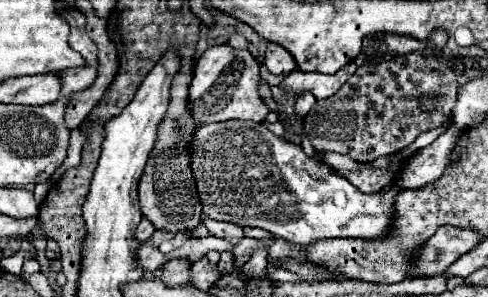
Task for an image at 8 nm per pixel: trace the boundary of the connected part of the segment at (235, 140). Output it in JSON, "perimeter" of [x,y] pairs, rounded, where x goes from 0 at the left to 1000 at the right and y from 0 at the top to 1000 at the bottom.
{"perimeter":[[[492,401],[430,414],[402,434],[393,475],[393,576],[406,623],[414,704],[430,737],[467,744],[492,764],[533,764],[574,805],[611,825],[684,798],[783,805],[799,771],[807,670],[816,657],[816,636],[807,623],[766,657],[750,657],[705,596],[680,589],[672,556],[631,529],[615,488],[582,475],[553,448],[541,414],[512,414]]]}

